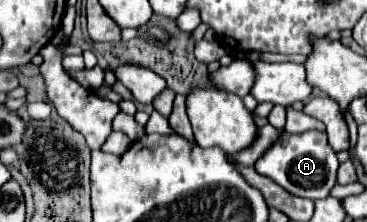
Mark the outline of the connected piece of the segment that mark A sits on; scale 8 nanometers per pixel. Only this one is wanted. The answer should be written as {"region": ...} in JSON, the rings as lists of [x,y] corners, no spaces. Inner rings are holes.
{"region":[[[317,129],[295,133],[295,135],[283,131],[279,139],[271,145],[271,149],[265,151],[263,157],[259,157],[255,163],[255,171],[273,179],[291,195],[307,197],[313,201],[329,195],[331,187],[337,183],[337,167],[339,167],[339,161],[337,161],[335,151],[331,151],[327,133],[317,131]]]}

